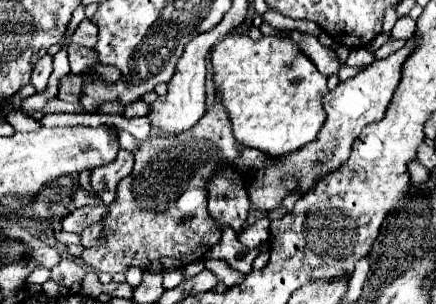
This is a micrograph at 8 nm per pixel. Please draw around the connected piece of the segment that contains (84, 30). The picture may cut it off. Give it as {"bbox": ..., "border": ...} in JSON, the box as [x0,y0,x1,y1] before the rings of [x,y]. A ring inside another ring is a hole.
{"bbox":[72,18,98,48],"border":[[[84,18],[80,22],[80,26],[76,28],[76,32],[72,36],[72,42],[80,44],[80,46],[86,46],[86,48],[94,48],[96,42],[98,42],[98,26],[90,18]]]}

